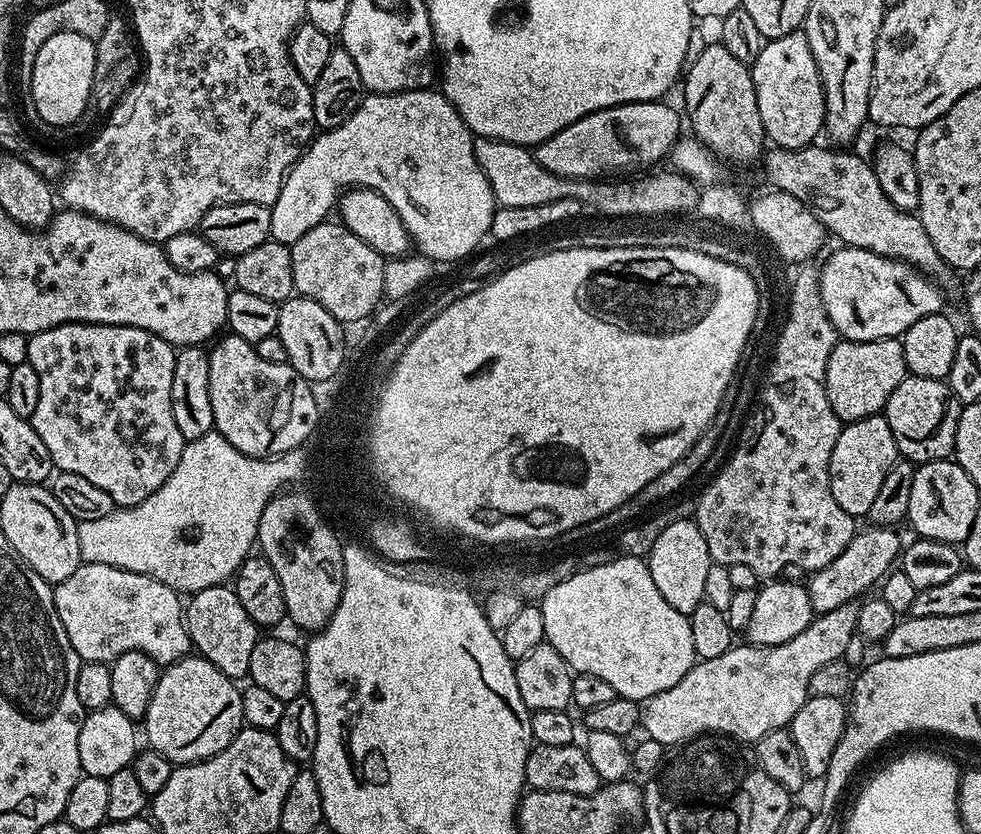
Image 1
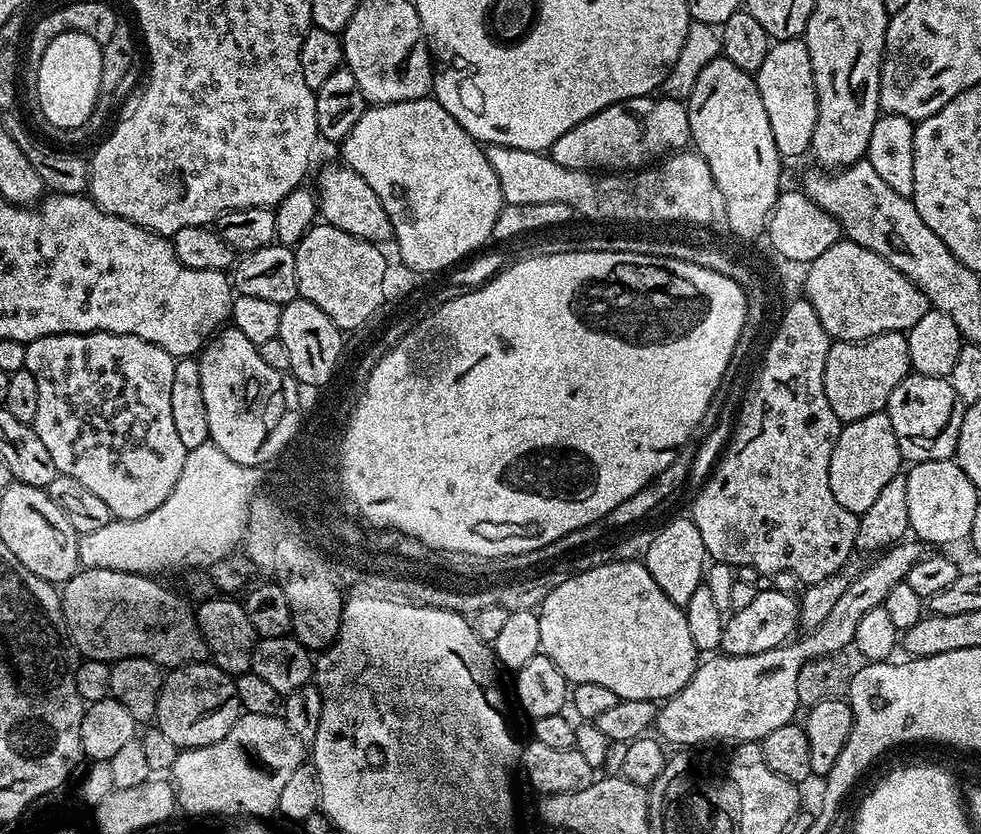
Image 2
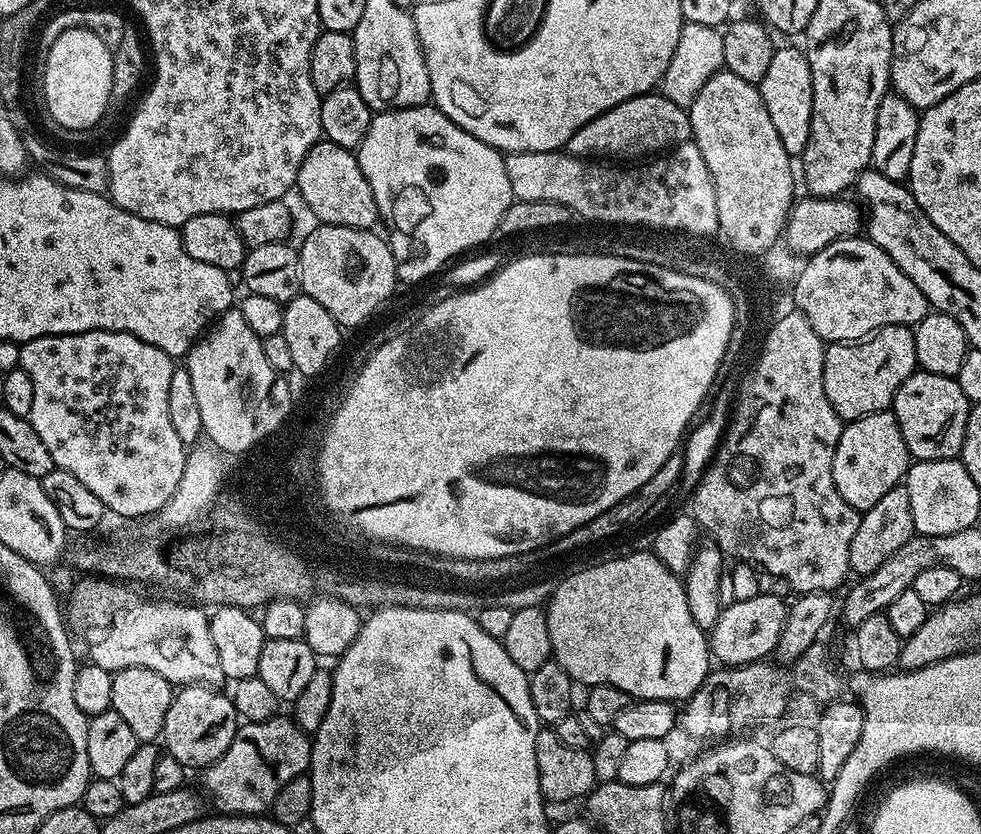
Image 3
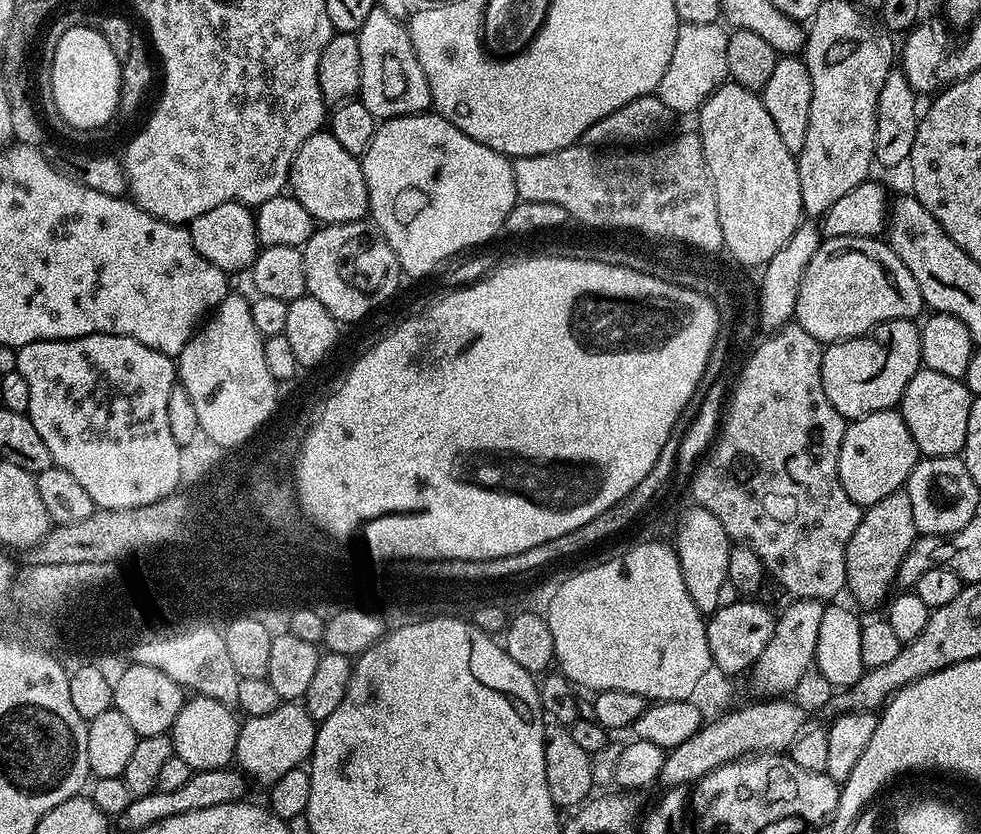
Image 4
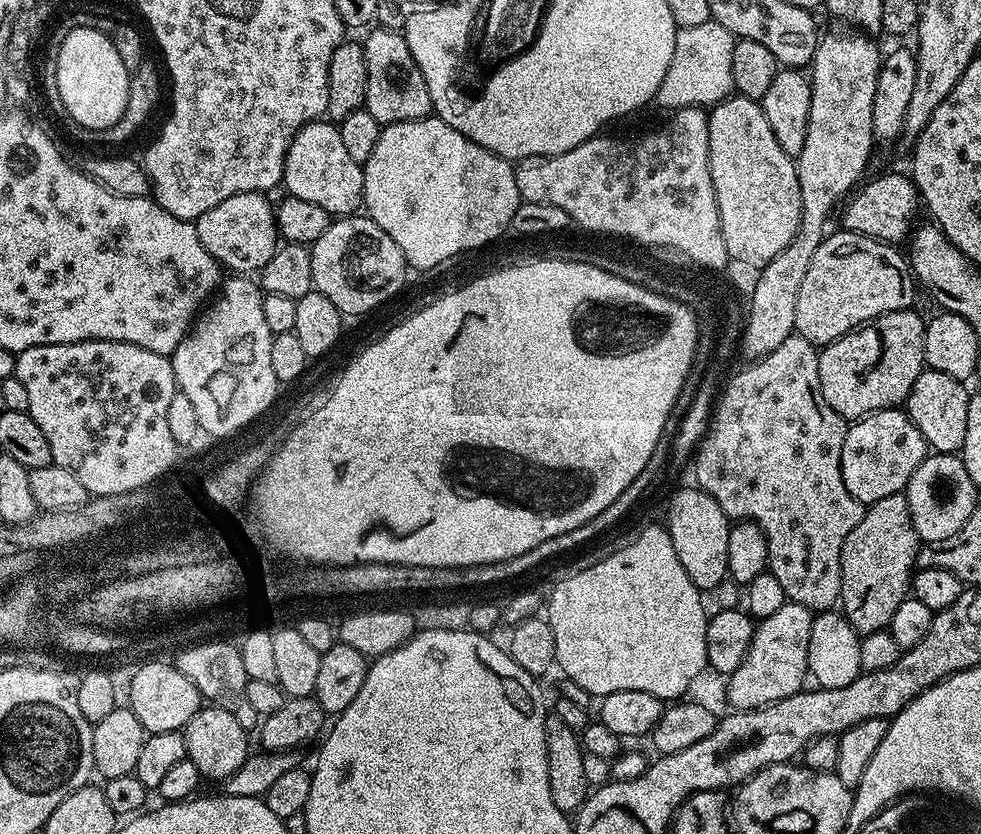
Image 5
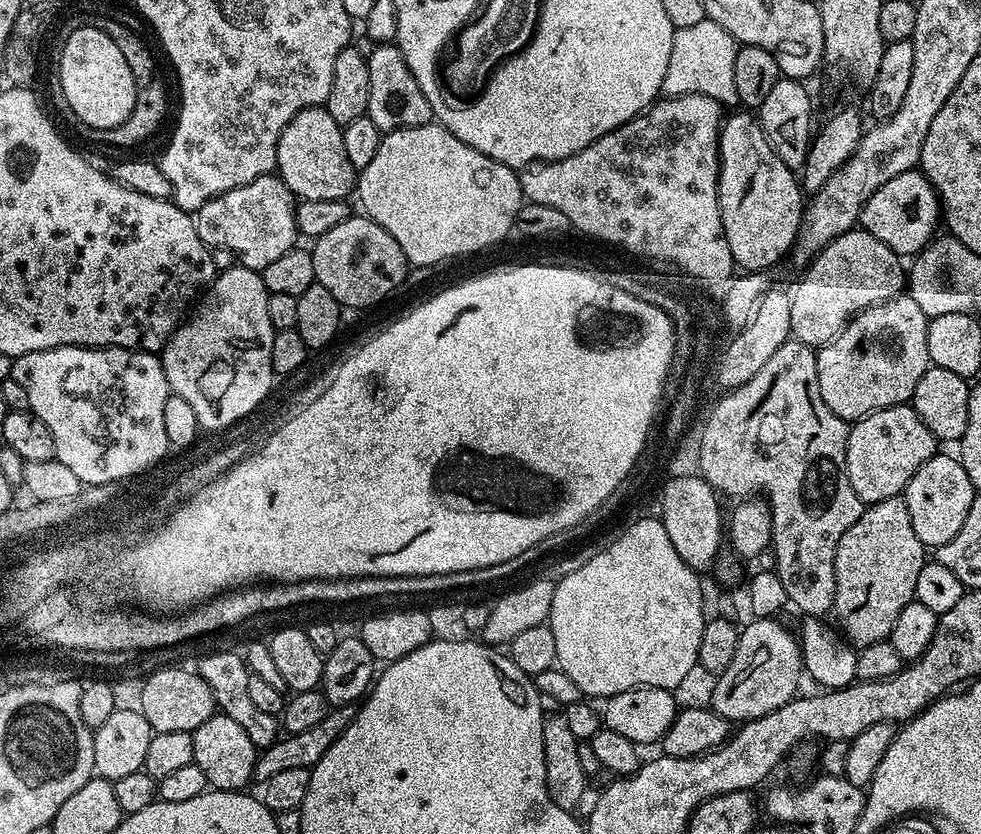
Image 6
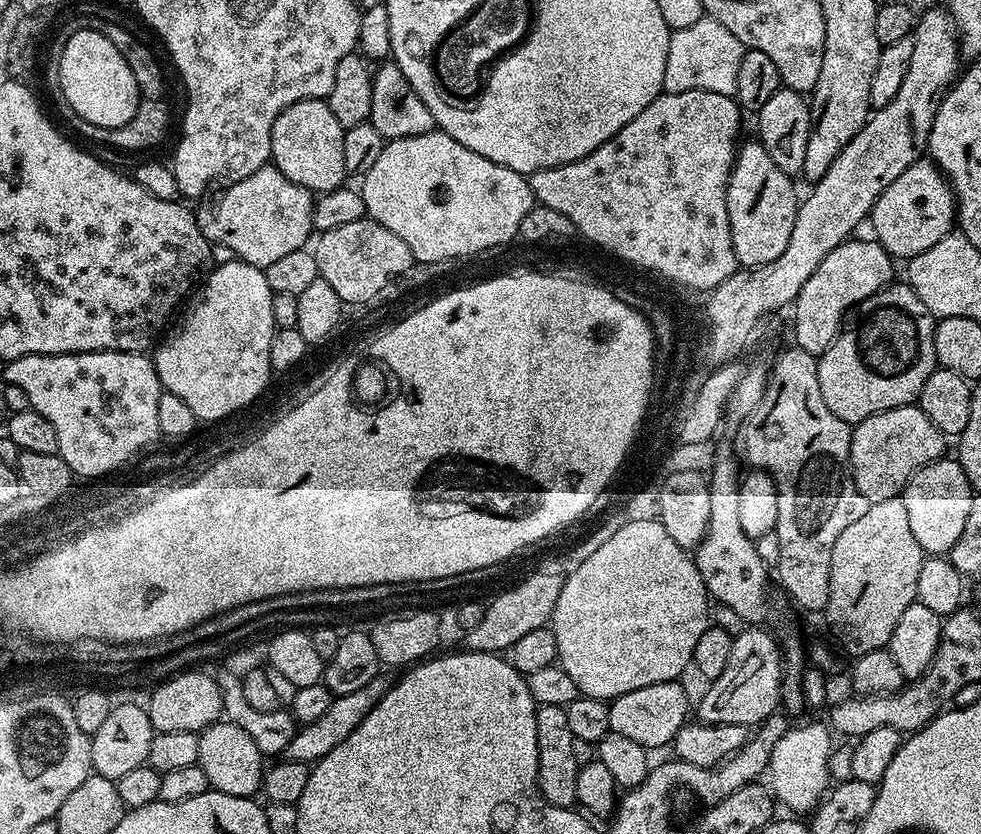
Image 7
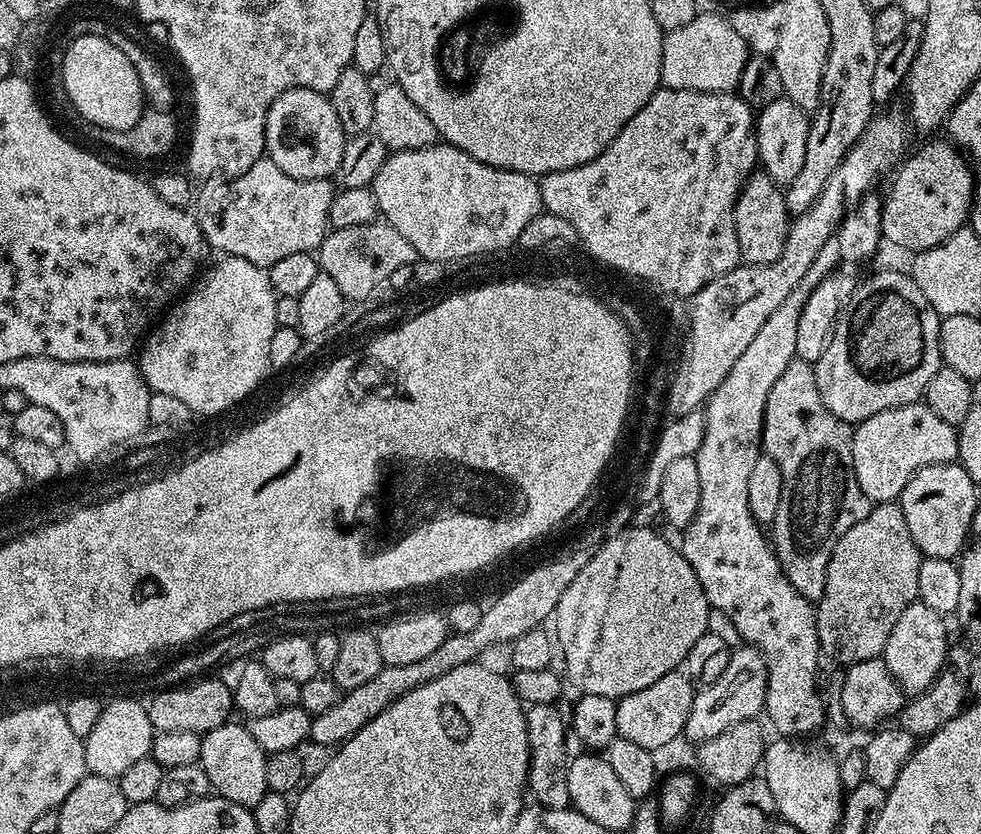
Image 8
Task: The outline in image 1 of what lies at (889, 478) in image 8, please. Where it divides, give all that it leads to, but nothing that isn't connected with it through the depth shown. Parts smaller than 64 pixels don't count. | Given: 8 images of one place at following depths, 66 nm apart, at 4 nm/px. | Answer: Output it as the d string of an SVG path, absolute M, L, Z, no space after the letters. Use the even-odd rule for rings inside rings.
M884 415L867 416L845 423L838 434L838 442L834 442L834 454L830 454L828 467L834 502L838 502L846 514L867 517L870 506L874 506L874 498L878 498L878 490L882 490L882 482L886 482L886 474L890 474L897 459L894 434L890 434Z

